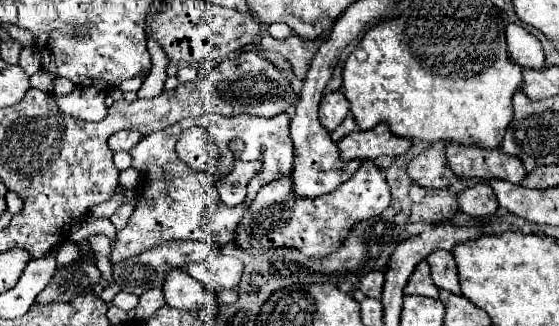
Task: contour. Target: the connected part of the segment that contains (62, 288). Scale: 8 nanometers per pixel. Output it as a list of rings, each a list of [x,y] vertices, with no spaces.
[[[87,240],[79,244],[79,254],[81,254],[79,262],[57,266],[53,274],[53,282],[49,282],[43,294],[37,296],[35,300],[37,306],[47,306],[49,302],[69,302],[77,298],[77,294],[93,292],[95,284],[99,284],[101,280],[101,272],[97,268],[95,252],[91,250]]]

